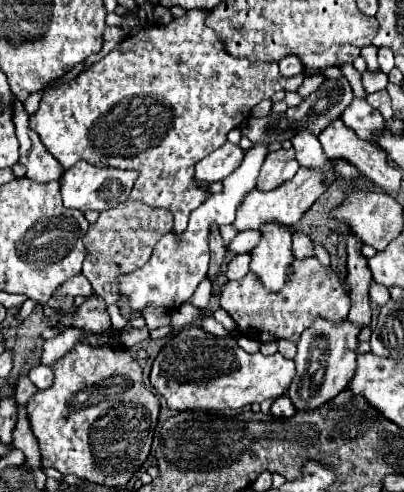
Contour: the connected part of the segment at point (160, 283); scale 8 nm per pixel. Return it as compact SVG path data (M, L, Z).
M258 144L252 146L242 164L228 176L222 180L224 184L224 192L222 194L212 194L198 210L194 210L190 214L190 222L186 232L176 240L172 232L164 234L154 252L152 258L138 270L124 274L120 278L120 298L128 300L132 306L132 312L142 312L146 304L156 304L162 308L178 308L180 304L188 302L188 298L194 294L196 286L206 278L208 274L208 262L210 262L210 250L208 250L208 232L210 232L210 224L232 224L236 218L236 210L238 204L244 200L244 196L256 188L256 178L260 172L260 166L266 158L266 144Z

